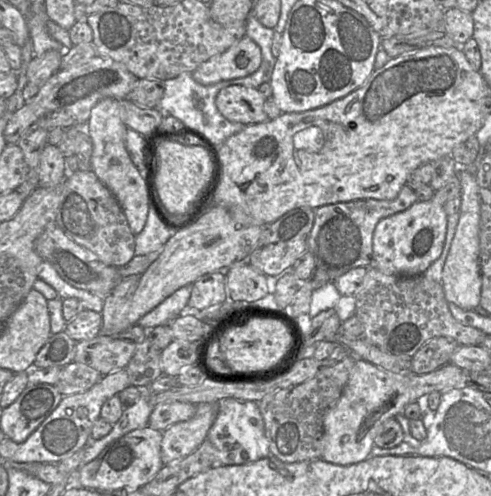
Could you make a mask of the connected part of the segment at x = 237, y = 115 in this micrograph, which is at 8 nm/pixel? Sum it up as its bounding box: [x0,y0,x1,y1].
[215,85,268,125]

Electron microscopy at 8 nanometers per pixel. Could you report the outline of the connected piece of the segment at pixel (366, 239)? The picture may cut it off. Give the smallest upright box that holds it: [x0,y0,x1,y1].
[308,184,416,282]

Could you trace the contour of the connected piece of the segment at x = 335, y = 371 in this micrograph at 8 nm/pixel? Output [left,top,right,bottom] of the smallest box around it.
[256,355,357,463]

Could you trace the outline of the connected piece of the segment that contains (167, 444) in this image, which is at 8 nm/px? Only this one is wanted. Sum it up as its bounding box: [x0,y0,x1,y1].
[161,403,218,465]

